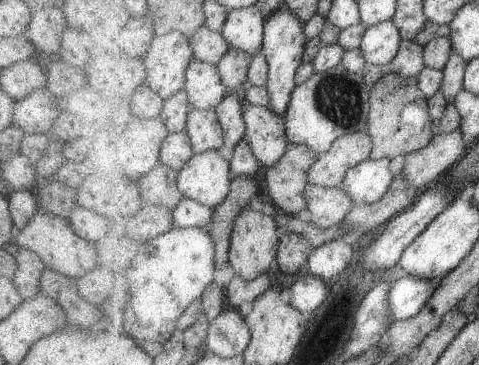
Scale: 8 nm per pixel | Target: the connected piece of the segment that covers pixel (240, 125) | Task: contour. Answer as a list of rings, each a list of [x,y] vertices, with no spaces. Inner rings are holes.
[[[232,92],[226,95],[217,108],[214,108],[221,126],[225,130],[225,147],[223,150],[228,155],[246,136],[247,124],[241,105],[243,105],[241,99],[235,92]]]

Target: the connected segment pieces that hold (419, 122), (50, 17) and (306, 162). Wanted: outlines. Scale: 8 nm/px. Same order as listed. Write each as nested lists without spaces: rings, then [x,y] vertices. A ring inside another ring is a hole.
[[[386,73],[372,87],[372,110],[368,122],[368,133],[374,144],[371,159],[391,159],[420,151],[429,146],[437,134],[436,125],[429,112],[429,98],[421,92],[417,77]]]
[[[39,8],[33,12],[23,34],[33,44],[33,48],[37,48],[37,52],[53,54],[59,46],[59,34],[63,28],[65,20],[57,8]]]
[[[289,143],[287,154],[265,173],[268,194],[275,206],[279,206],[281,210],[292,216],[303,212],[303,210],[308,210],[308,197],[305,196],[309,186],[308,172],[309,168],[313,168],[313,164],[319,160],[320,155],[319,152],[315,152],[307,145]]]

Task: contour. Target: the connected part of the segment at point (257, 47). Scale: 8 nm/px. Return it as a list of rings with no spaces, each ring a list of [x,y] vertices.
[[[260,4],[242,9],[227,9],[222,34],[231,49],[257,54],[264,47],[265,20]]]

